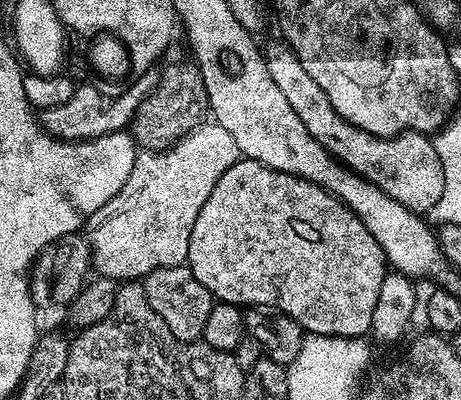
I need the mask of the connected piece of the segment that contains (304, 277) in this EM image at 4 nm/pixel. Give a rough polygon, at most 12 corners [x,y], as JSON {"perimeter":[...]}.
{"perimeter":[[240,157],[185,264],[212,299],[362,338],[389,263],[309,180]]}

